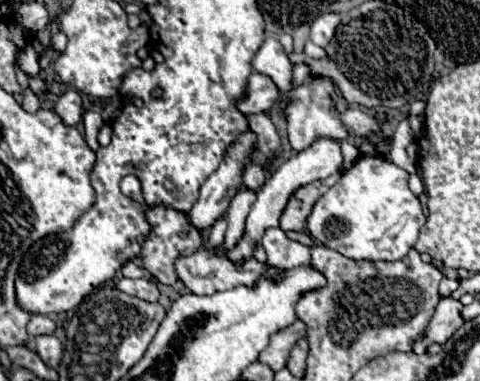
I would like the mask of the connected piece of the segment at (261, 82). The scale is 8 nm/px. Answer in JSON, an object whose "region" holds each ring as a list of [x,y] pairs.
{"region":[[[252,72],[246,84],[246,98],[238,102],[238,110],[244,114],[254,112],[266,112],[270,110],[280,98],[280,90],[274,86],[274,82],[258,72]]]}

